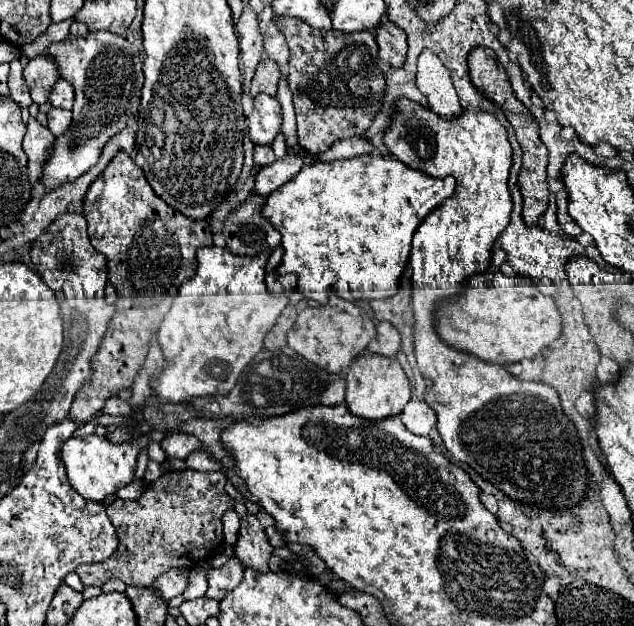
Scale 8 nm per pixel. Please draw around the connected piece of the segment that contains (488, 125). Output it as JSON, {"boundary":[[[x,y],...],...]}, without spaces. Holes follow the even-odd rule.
{"boundary":[[[400,99],[398,101],[398,113],[394,115],[394,121],[390,125],[390,129],[386,129],[386,137],[384,137],[384,143],[386,147],[392,151],[392,155],[396,159],[400,159],[402,163],[414,167],[414,169],[422,169],[426,175],[432,175],[432,177],[446,177],[446,175],[452,175],[456,179],[456,193],[454,197],[446,199],[438,209],[434,209],[422,223],[420,227],[416,229],[414,233],[414,241],[412,241],[412,251],[410,251],[410,269],[412,269],[412,305],[414,305],[414,353],[416,353],[416,361],[418,361],[418,369],[426,381],[426,391],[424,391],[424,401],[436,411],[436,417],[438,417],[438,433],[446,445],[446,449],[462,463],[468,463],[474,471],[478,471],[478,475],[482,475],[486,481],[490,481],[496,489],[500,489],[506,497],[510,497],[512,501],[520,501],[522,505],[534,505],[538,509],[544,509],[544,507],[564,507],[564,509],[574,509],[578,507],[586,493],[588,493],[588,487],[590,487],[590,471],[586,469],[586,463],[584,463],[584,453],[582,453],[582,445],[578,441],[578,431],[576,431],[576,425],[566,417],[562,405],[560,405],[560,397],[558,397],[558,391],[550,385],[544,385],[544,383],[536,383],[536,381],[524,381],[524,379],[518,379],[514,377],[506,367],[502,365],[492,365],[492,363],[484,363],[482,359],[478,359],[476,355],[470,355],[466,351],[458,351],[454,347],[450,347],[448,343],[444,343],[440,339],[440,335],[436,333],[436,309],[444,303],[444,301],[450,301],[458,295],[464,293],[466,289],[466,279],[470,279],[472,275],[478,275],[478,273],[484,273],[490,263],[492,263],[492,247],[494,247],[494,241],[498,239],[498,235],[506,229],[508,221],[510,221],[510,213],[512,213],[512,197],[510,197],[510,191],[508,191],[508,179],[510,179],[510,169],[512,169],[512,145],[506,137],[506,129],[504,125],[492,115],[492,113],[486,113],[486,111],[464,111],[460,117],[456,119],[440,119],[436,117],[436,113],[432,113],[430,109],[424,109],[424,107],[418,107],[414,103],[410,103],[408,99]],[[570,489],[570,499],[564,499],[560,505],[548,505],[552,503],[552,499],[556,499],[560,495],[562,499],[562,491],[568,491]]]}

